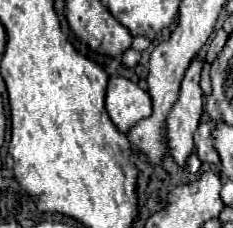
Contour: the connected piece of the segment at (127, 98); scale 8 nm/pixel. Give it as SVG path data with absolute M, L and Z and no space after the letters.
M110 77L106 93L106 109L118 131L128 133L140 119L150 117L152 99L136 83L124 77Z

